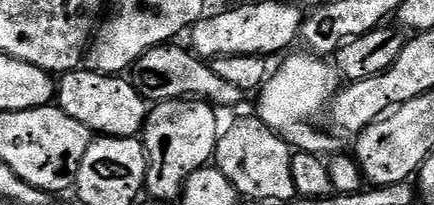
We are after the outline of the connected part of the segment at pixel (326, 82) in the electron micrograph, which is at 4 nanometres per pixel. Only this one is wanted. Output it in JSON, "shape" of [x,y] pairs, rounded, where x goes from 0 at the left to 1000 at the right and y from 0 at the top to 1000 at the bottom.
{"shape":[[[698,263],[700,273],[673,273],[666,268],[661,288],[664,298],[657,302],[654,317],[647,322],[645,337],[629,346],[624,366],[620,366],[618,385],[608,395],[608,424],[597,434],[594,473],[599,468],[599,512],[592,517],[590,532],[585,532],[588,561],[594,571],[594,580],[601,585],[606,605],[611,605],[613,620],[627,629],[629,644],[636,649],[638,663],[647,663],[659,698],[671,712],[675,727],[696,737],[696,741],[726,741],[730,751],[749,751],[747,741],[756,741],[753,751],[765,751],[776,737],[774,702],[770,688],[763,683],[760,668],[753,663],[747,644],[735,644],[733,629],[726,624],[719,600],[726,595],[728,580],[735,576],[737,561],[749,561],[751,532],[763,512],[765,473],[774,463],[779,444],[779,405],[774,410],[774,390],[779,395],[779,351],[772,327],[753,288],[740,283],[726,263]]]}

